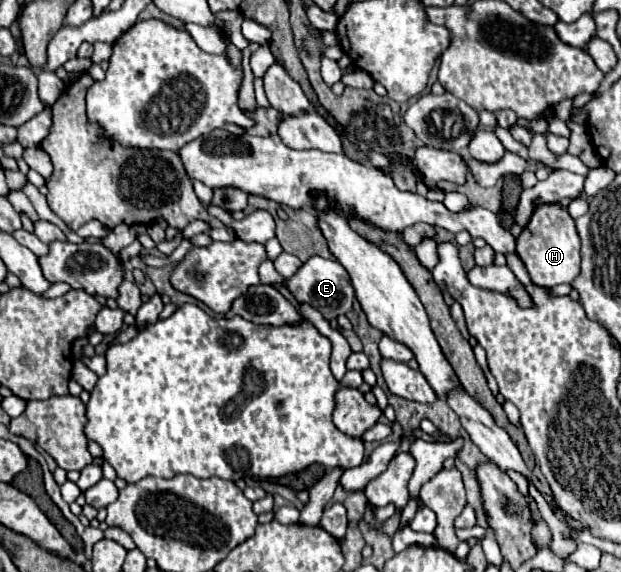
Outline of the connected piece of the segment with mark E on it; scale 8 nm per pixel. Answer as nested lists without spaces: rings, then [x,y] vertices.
[[[309,257],[295,275],[287,277],[283,281],[283,285],[287,287],[287,291],[293,295],[293,299],[297,303],[305,303],[305,305],[311,305],[313,309],[317,309],[323,319],[331,321],[331,319],[337,319],[339,315],[345,315],[351,305],[353,305],[353,299],[355,299],[355,291],[349,283],[349,275],[347,271],[343,269],[341,263],[333,261],[333,259],[323,259],[323,257]]]

